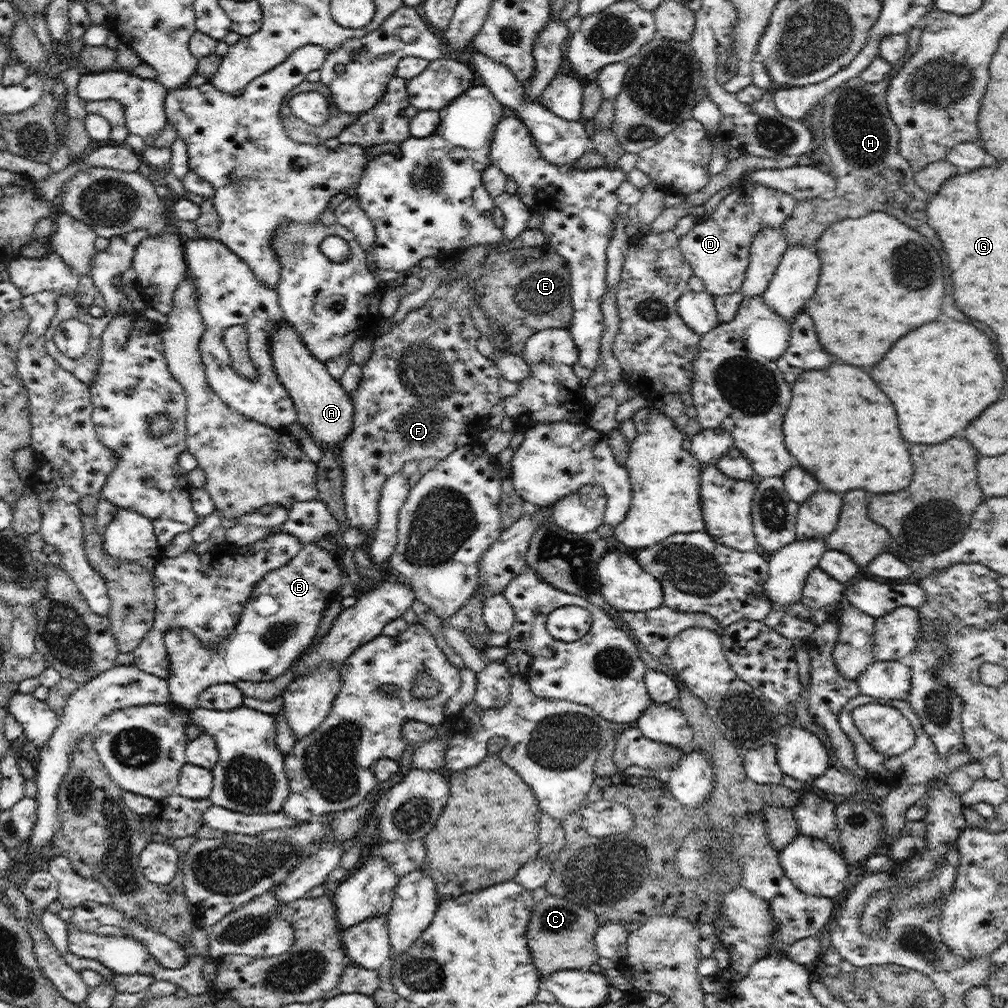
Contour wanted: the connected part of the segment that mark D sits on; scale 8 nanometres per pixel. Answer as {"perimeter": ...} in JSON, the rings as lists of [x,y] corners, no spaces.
{"perimeter":[[[760,183],[742,184],[724,197],[710,218],[696,217],[696,224],[679,237],[679,247],[692,266],[693,274],[702,279],[706,292],[714,296],[741,290],[750,262],[750,243],[762,227],[780,227],[794,210],[797,200],[786,192]]]}

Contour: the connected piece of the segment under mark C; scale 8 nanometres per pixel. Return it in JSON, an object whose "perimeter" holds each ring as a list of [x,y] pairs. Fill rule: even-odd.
{"perimeter":[[[548,895],[541,902],[537,902],[526,934],[534,964],[541,978],[553,974],[558,969],[585,970],[596,963],[599,954],[596,952],[594,935],[600,926],[594,912],[569,900]]]}

